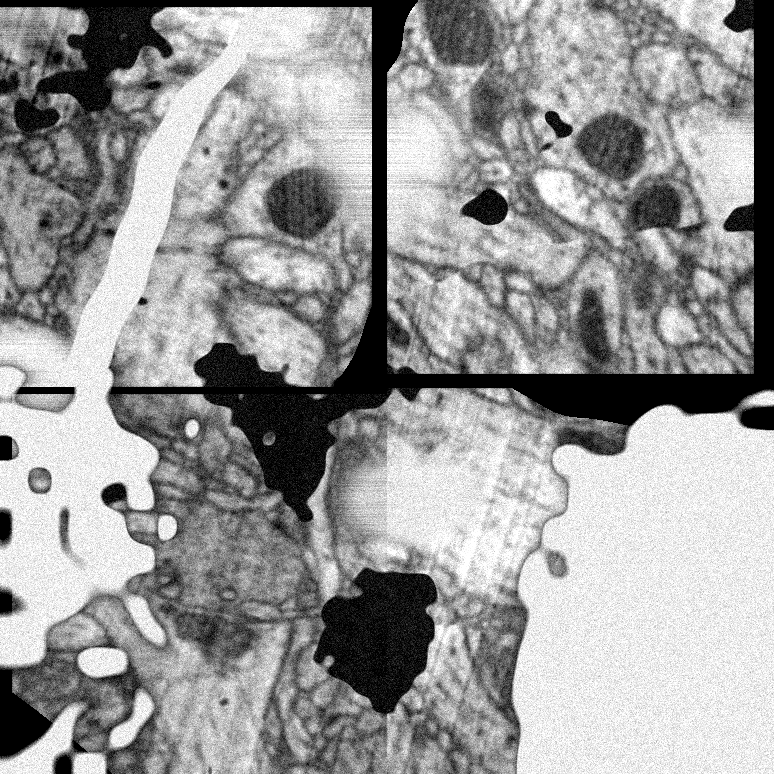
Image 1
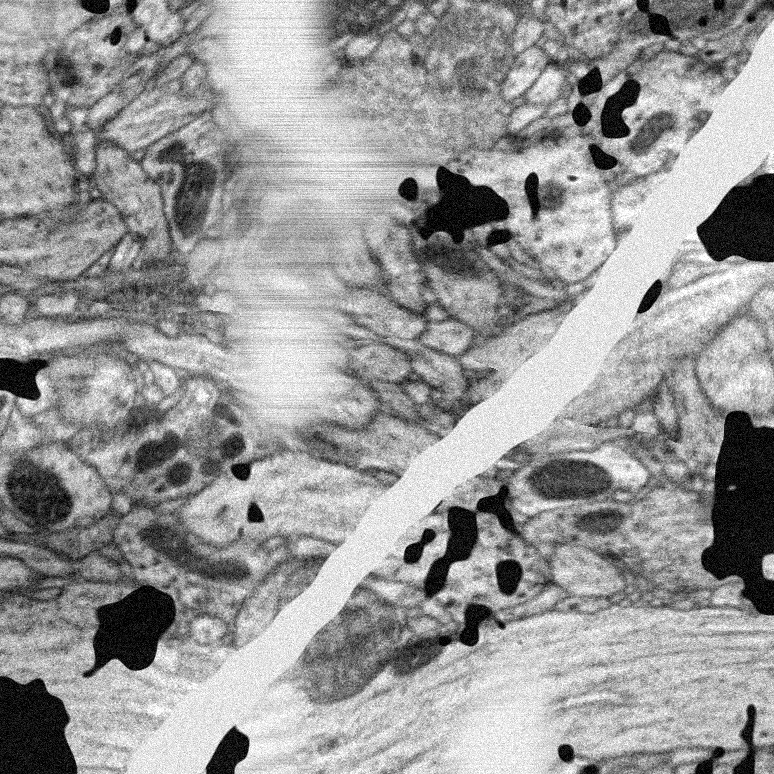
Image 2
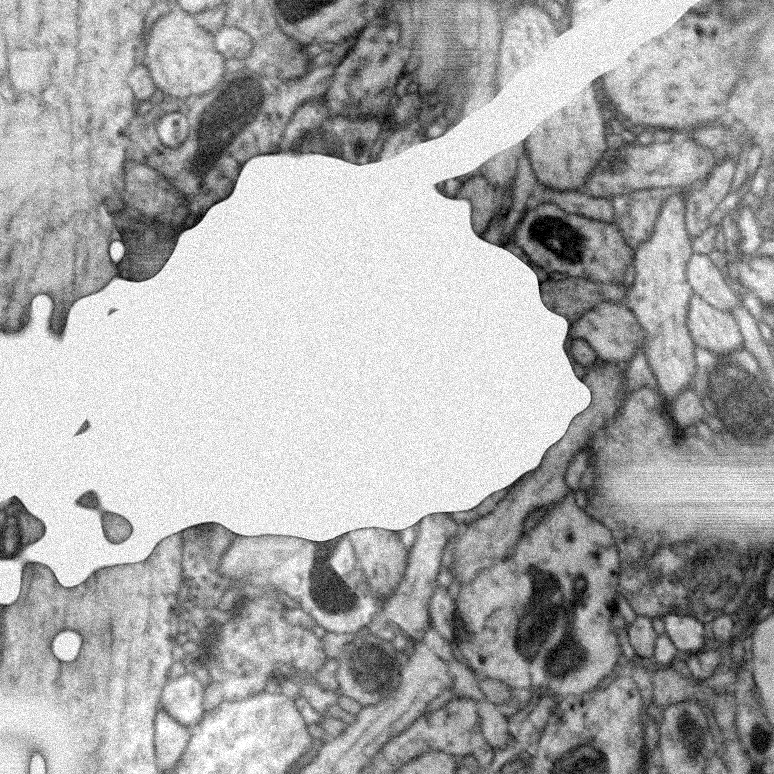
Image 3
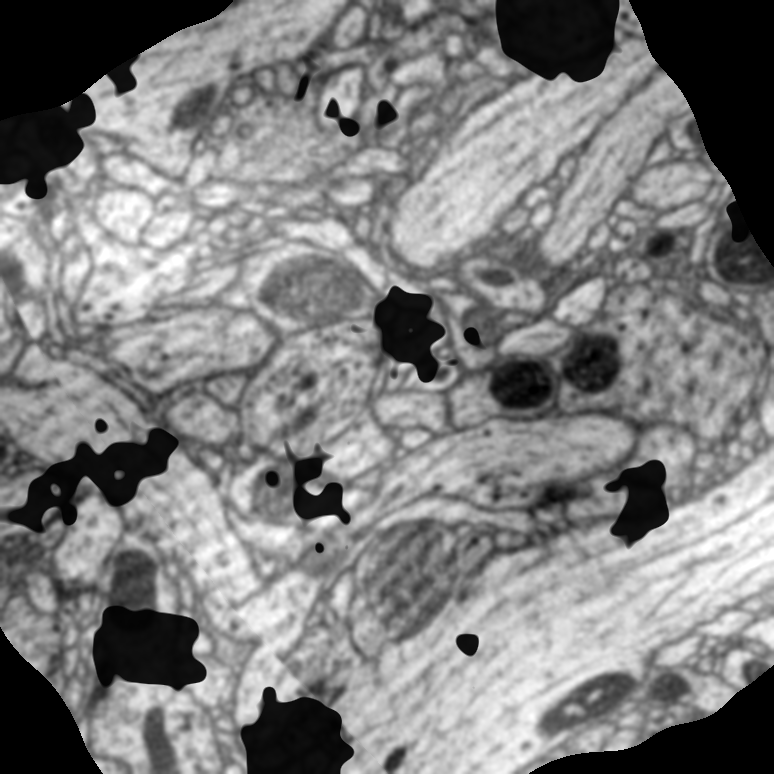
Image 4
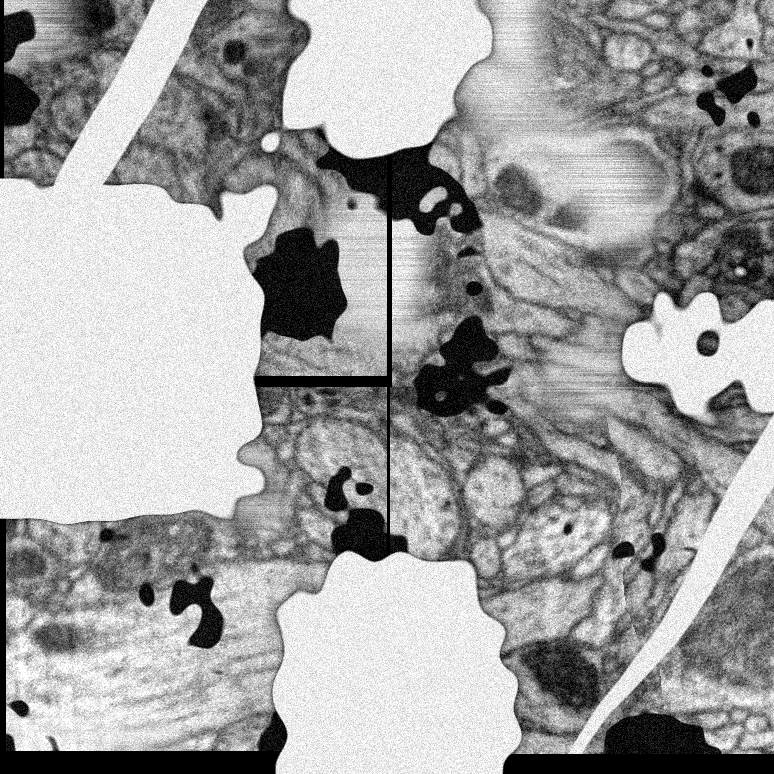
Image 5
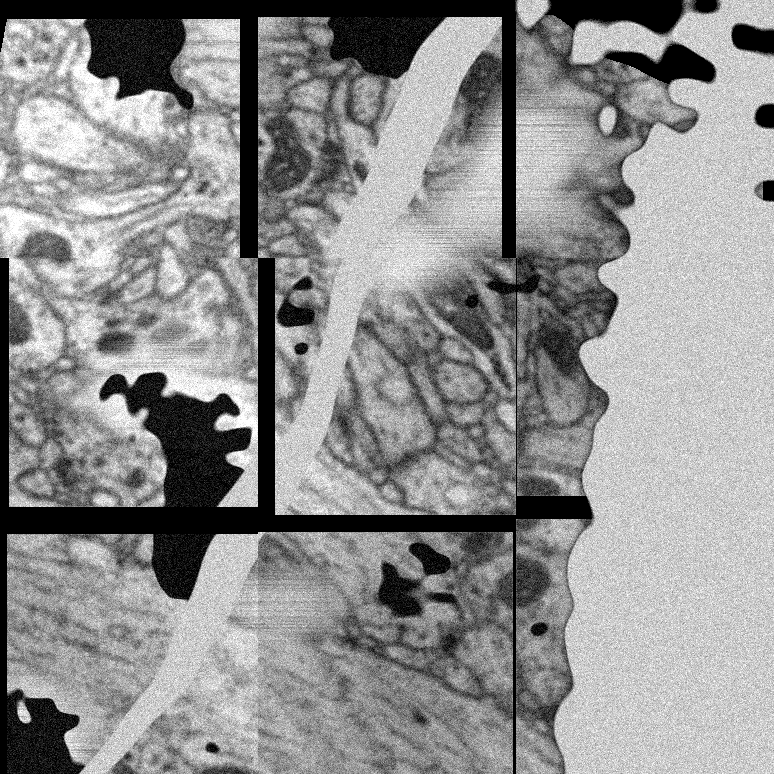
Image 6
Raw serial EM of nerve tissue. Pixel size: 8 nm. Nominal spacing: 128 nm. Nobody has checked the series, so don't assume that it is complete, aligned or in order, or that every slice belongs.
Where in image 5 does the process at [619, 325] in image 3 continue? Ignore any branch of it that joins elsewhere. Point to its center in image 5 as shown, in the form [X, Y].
[689, 531]

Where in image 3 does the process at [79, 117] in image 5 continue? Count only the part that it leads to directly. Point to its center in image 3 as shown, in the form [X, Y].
[230, 43]

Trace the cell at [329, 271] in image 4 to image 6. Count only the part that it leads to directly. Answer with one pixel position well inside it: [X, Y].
[437, 285]

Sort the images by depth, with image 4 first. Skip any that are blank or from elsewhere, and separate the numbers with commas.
4, 1, 6, 2, 3, 5

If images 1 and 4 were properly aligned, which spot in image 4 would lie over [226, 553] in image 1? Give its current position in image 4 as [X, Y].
[294, 137]

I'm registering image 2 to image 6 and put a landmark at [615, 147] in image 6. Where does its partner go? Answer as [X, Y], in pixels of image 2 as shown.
[441, 13]

